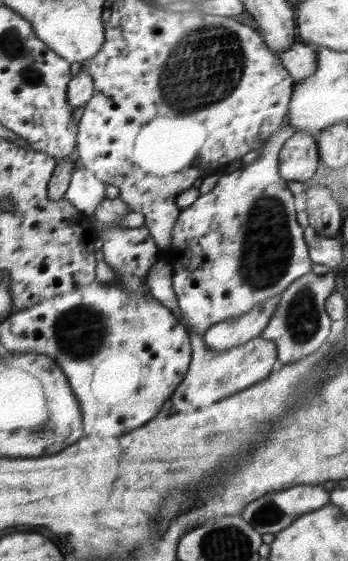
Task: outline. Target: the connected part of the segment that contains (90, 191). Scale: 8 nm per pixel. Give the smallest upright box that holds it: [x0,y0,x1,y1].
[65,166,106,213]

